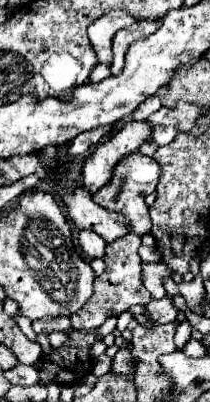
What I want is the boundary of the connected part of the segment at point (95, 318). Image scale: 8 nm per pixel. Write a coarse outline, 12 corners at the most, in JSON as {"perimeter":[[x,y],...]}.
{"perimeter":[[141,237],[105,249],[93,297],[71,319],[91,331],[109,317],[147,305],[141,281]]}

